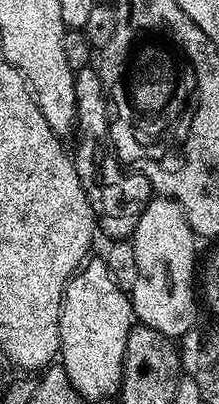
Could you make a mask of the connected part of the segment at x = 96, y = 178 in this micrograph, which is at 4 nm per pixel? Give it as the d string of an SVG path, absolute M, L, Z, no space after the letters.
M95 67L75 70L75 128L74 140L79 140L79 146L73 149L73 160L77 175L83 180L83 189L91 201L91 210L95 213L98 228L107 239L127 239L137 227L137 219L141 219L141 211L149 204L153 196L153 182L143 173L128 171L118 157L109 148L109 98L103 88L103 78Z

